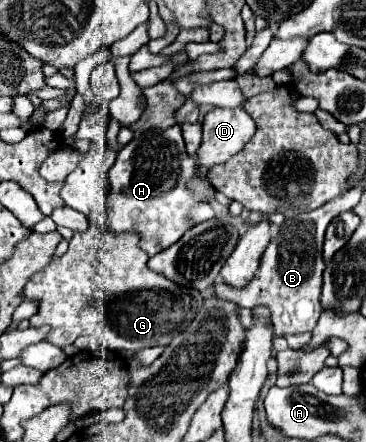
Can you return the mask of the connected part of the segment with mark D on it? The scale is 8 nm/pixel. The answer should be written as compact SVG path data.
M211 109L203 119L203 143L197 151L203 169L227 161L241 151L255 133L253 117L243 109Z

